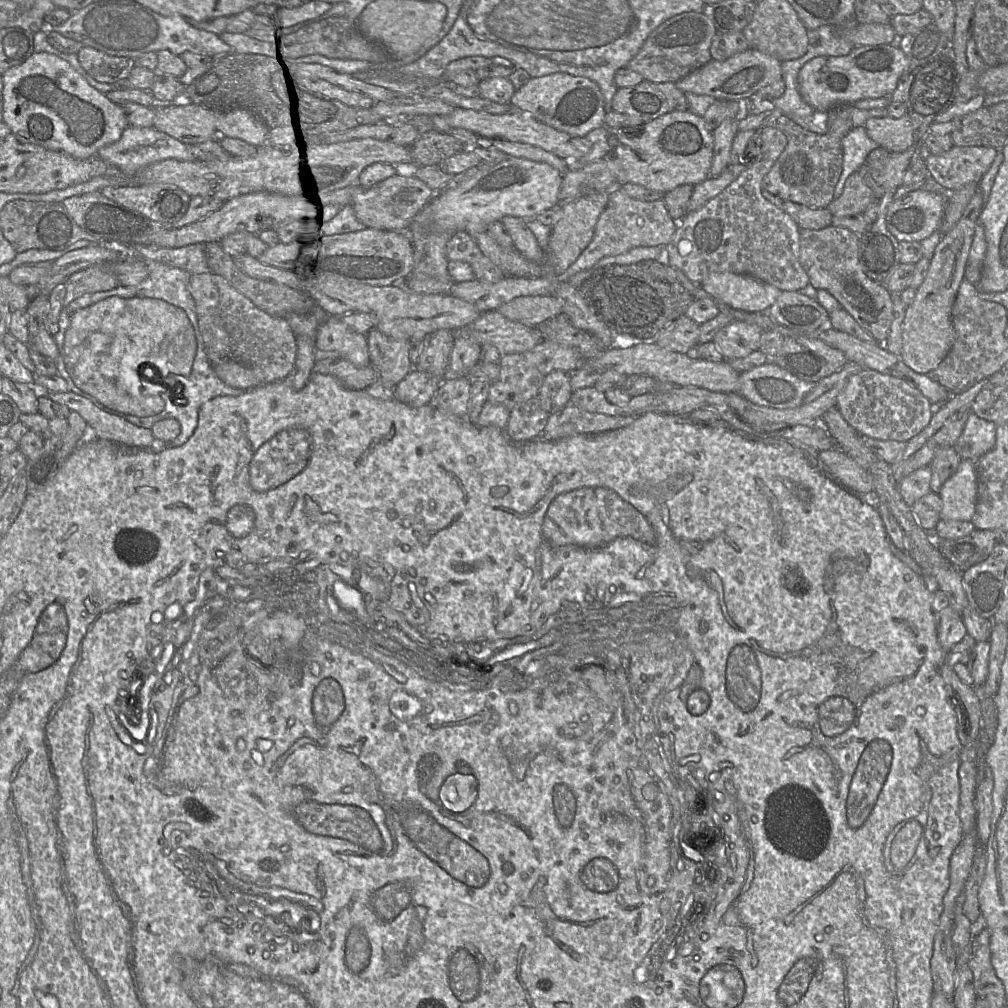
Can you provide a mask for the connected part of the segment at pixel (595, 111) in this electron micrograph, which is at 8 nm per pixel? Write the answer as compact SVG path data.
M553 73L527 81L513 93L513 110L531 114L536 120L572 136L584 137L604 125L605 102L601 90L592 80L567 73Z

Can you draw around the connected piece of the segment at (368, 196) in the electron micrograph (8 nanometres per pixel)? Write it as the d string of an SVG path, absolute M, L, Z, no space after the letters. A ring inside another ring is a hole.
M400 173L361 191L352 203L357 219L367 228L407 232L416 215L435 195L425 182L411 173Z

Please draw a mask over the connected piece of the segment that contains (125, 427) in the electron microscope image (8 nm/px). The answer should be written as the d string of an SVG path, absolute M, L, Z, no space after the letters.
M49 392L52 401L78 412L88 424L92 437L106 439L127 447L147 448L155 437L151 429L139 427L128 420L104 411L88 398L68 392Z

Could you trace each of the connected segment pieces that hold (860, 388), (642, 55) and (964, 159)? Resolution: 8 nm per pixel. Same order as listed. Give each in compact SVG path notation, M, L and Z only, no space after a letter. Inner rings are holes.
M863 369L851 376L837 398L844 419L861 435L884 441L908 442L930 423L935 406L906 381L875 370Z
M702 11L676 15L650 33L626 67L653 83L676 83L712 59L710 46L716 34L714 24Z
M955 146L941 155L926 155L930 176L947 190L979 183L998 150L992 147Z

